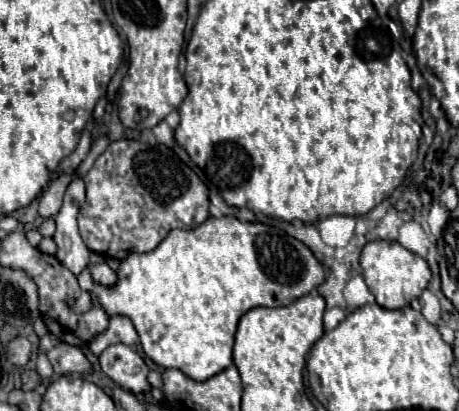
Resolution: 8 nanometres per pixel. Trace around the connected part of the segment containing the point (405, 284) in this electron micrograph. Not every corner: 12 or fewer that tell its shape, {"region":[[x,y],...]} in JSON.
{"region":[[397,241],[361,251],[377,303],[401,309],[431,279],[425,259]]}

